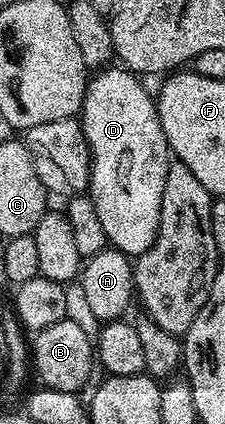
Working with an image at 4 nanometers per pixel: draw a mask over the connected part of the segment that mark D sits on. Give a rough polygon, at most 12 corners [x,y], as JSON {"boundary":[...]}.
{"boundary":[[123,65],[90,80],[89,194],[110,246],[153,245],[173,162]]}

